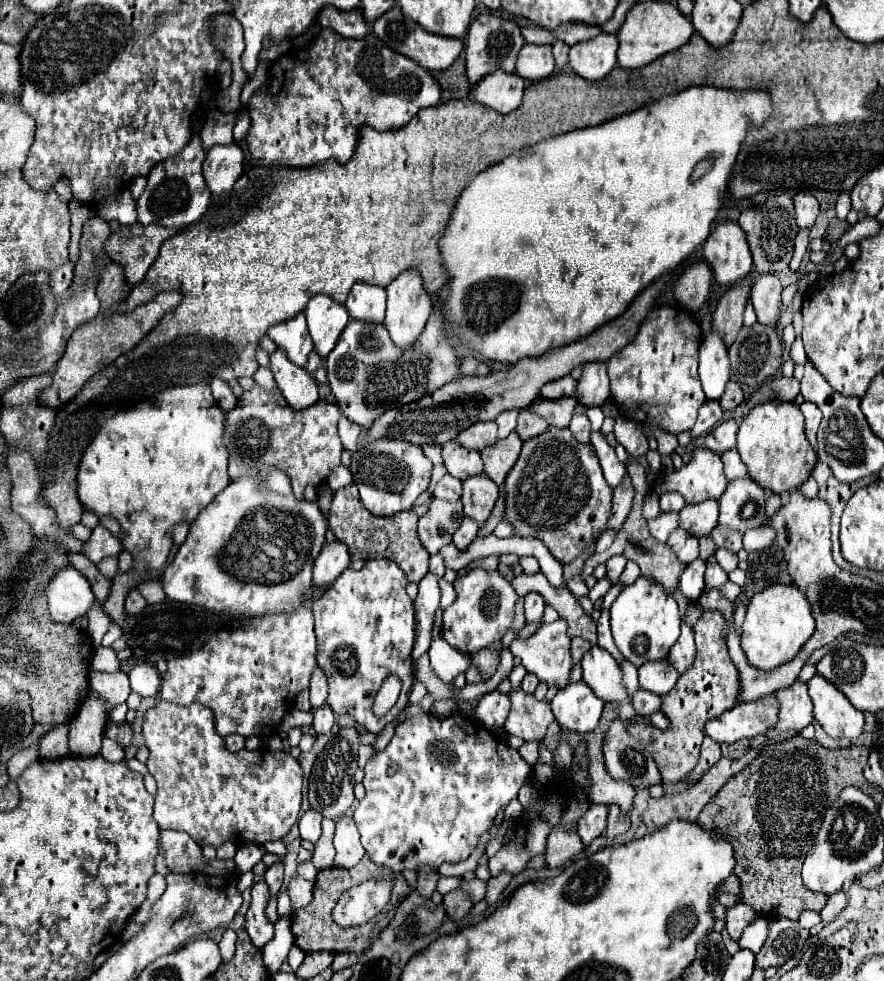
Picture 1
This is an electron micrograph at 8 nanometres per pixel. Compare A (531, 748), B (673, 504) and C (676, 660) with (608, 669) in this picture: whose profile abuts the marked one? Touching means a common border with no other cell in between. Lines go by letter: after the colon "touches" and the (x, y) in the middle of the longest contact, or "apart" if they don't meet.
A: apart
B: apart
C: apart

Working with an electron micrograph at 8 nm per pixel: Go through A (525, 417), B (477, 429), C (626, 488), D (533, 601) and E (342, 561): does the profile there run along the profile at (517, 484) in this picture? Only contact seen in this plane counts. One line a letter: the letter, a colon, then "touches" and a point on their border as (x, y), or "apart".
A: touches (536, 434)
B: apart
C: touches (611, 509)
D: apart
E: apart

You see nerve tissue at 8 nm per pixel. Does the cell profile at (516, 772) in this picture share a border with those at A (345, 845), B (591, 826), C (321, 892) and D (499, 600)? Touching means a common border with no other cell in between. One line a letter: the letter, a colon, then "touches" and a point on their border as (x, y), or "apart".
A: touches (359, 834)
B: apart
C: touches (374, 861)
D: apart

